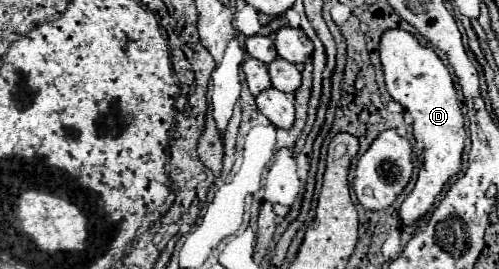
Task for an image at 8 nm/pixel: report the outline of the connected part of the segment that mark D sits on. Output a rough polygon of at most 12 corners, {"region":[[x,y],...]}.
{"region":[[405,29],[381,37],[389,95],[413,117],[413,225],[459,171],[465,123],[451,73]]}

